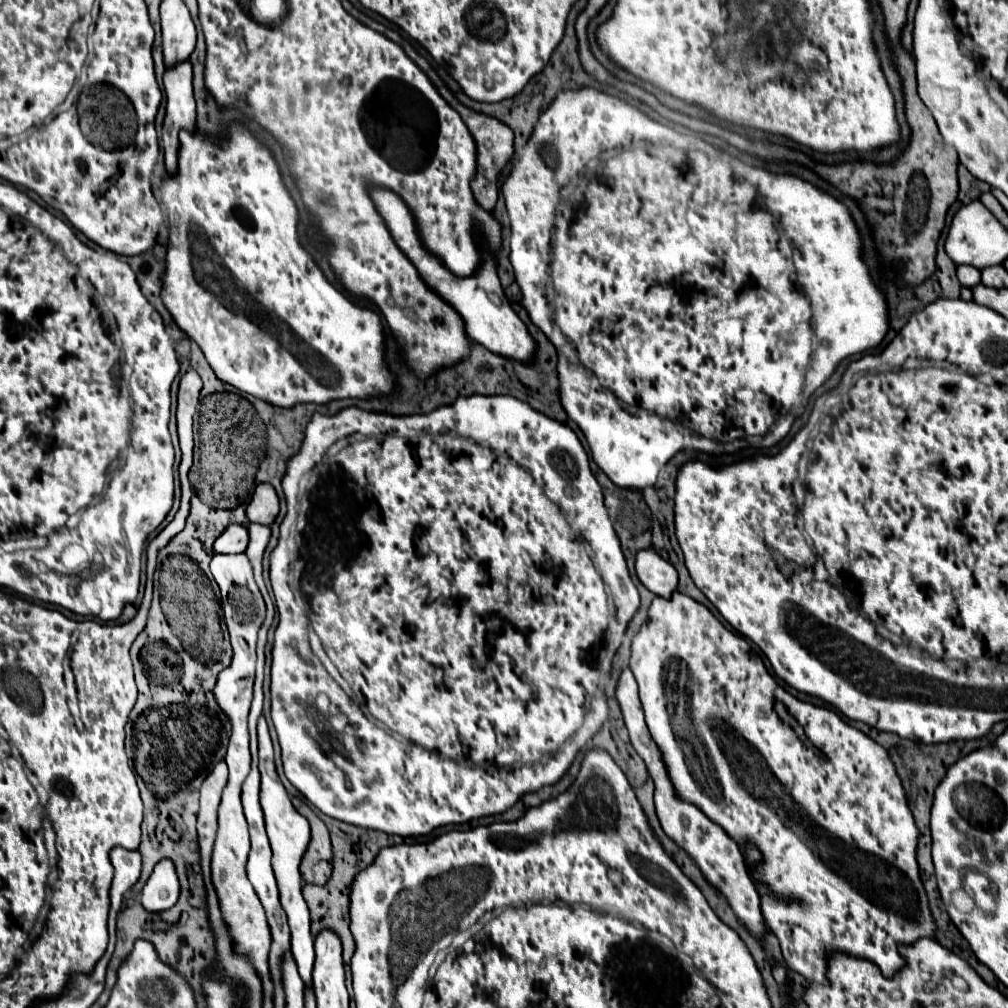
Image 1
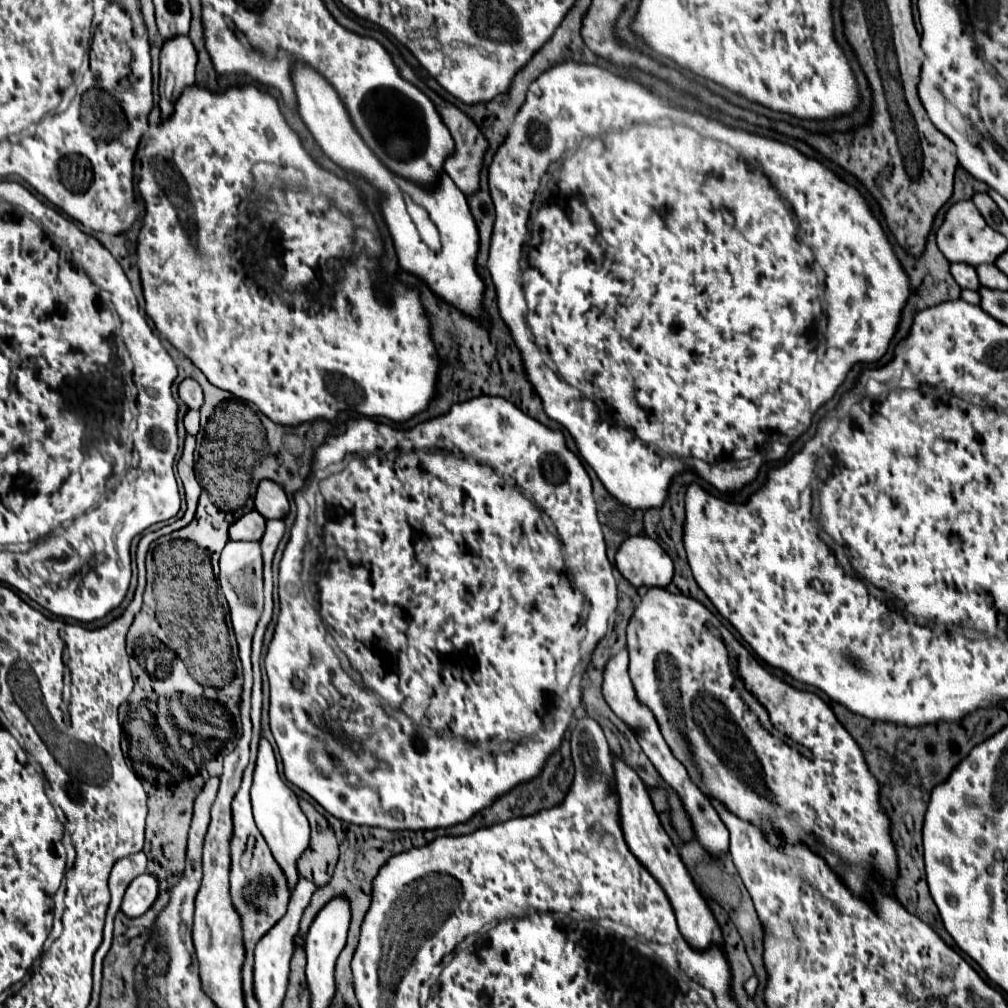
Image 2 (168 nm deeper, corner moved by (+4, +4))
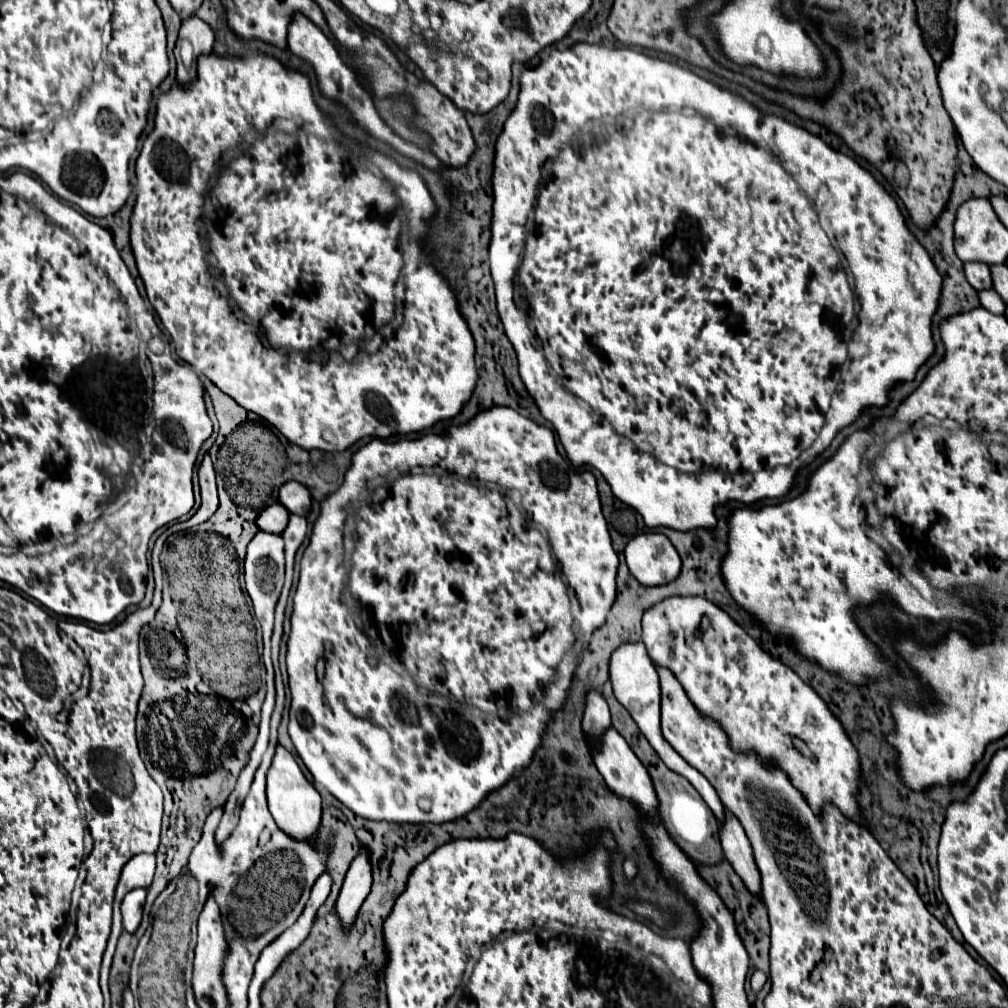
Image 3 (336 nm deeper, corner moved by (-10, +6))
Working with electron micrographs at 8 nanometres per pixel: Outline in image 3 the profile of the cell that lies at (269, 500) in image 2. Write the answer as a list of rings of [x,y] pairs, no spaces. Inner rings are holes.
[[[291,481],[285,483],[279,491],[279,503],[289,509],[289,513],[295,515],[307,515],[311,509],[311,493],[307,487]]]

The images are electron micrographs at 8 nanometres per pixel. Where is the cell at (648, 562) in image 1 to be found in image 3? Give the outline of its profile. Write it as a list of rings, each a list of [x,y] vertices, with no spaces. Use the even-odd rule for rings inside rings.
[[[641,533],[625,547],[631,575],[641,585],[665,585],[681,573],[681,557],[661,533]]]

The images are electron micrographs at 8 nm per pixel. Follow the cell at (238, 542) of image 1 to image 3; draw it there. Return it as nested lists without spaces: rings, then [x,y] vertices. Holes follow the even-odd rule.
[[[275,503],[271,507],[267,507],[259,519],[257,519],[257,525],[261,531],[265,533],[283,533],[283,529],[287,527],[287,521],[289,521],[289,513],[287,509],[283,509],[283,505]]]

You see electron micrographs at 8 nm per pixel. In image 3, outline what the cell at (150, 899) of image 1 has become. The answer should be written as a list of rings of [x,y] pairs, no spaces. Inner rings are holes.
[[[133,889],[131,893],[125,895],[121,903],[121,915],[123,915],[123,929],[127,933],[133,933],[139,923],[141,923],[141,911],[143,911],[143,901],[145,901],[147,891],[145,889]]]

